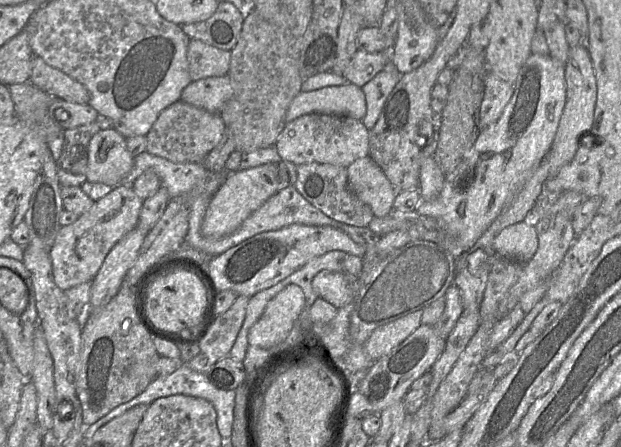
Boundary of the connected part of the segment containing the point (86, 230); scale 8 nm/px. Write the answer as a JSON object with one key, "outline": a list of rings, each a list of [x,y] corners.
{"outline":[[[132,185],[116,186],[107,196],[94,202],[91,209],[73,224],[60,228],[50,257],[54,281],[63,292],[94,280],[111,249],[136,228],[142,205],[143,200],[134,192]]]}

